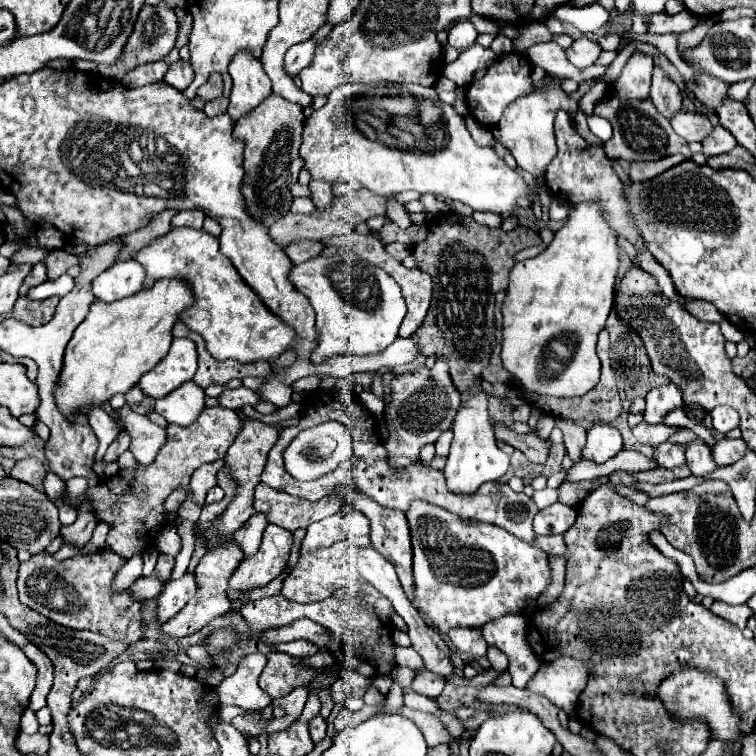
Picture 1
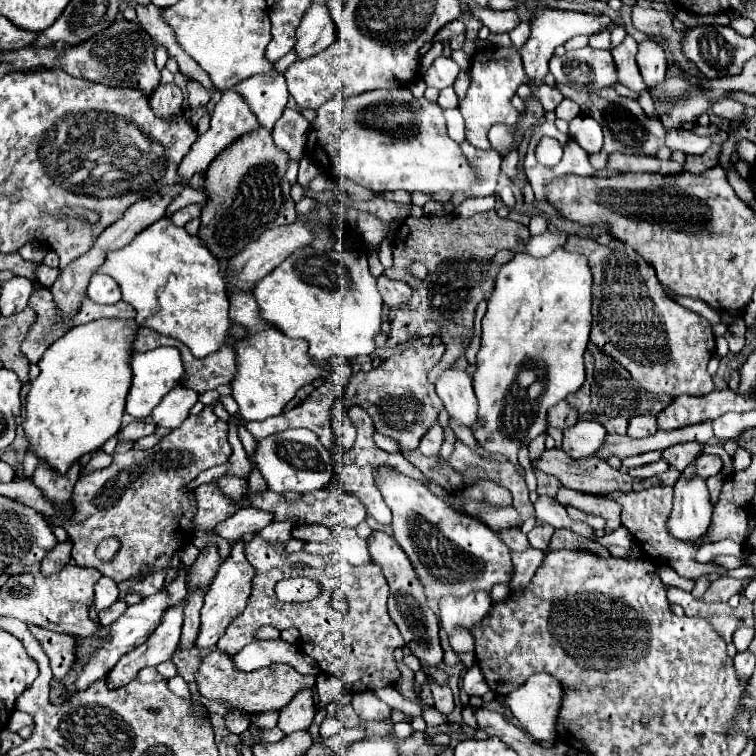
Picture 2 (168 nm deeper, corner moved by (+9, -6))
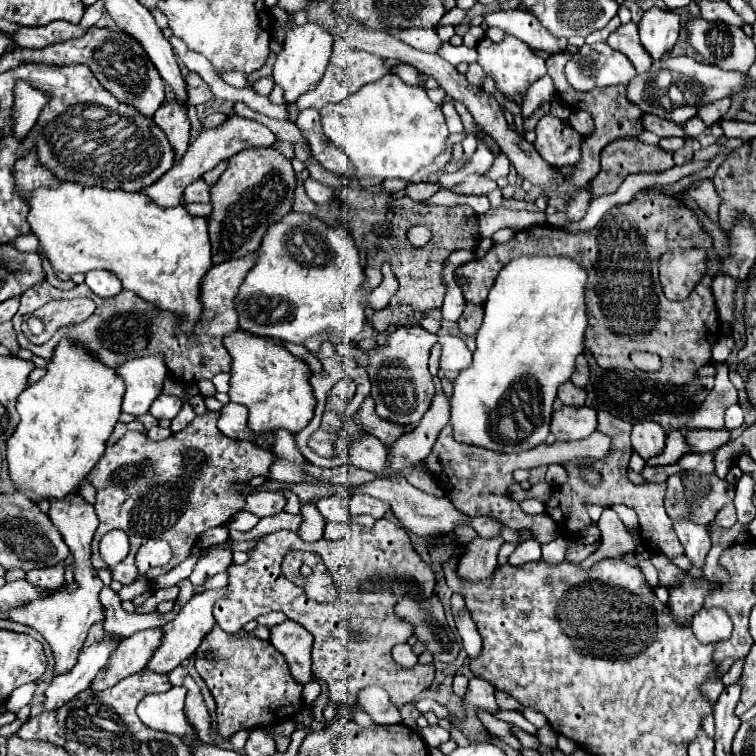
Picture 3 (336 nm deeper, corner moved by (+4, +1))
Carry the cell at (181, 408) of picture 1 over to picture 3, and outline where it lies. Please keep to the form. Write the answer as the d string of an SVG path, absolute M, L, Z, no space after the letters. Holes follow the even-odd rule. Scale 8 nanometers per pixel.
M160 395L156 397L156 401L150 407L150 415L160 419L174 419L178 415L178 411L182 409L182 401L180 397L170 397L170 395Z

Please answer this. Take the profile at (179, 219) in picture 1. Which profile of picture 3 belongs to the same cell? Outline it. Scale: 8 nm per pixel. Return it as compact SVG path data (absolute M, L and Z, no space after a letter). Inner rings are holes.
M202 177L200 179L196 179L194 183L190 183L188 187L186 187L186 191L184 191L184 201L194 201L194 203L204 203L204 201L210 201L210 197L208 197L208 191L210 191L210 185L206 185L206 181L202 181Z

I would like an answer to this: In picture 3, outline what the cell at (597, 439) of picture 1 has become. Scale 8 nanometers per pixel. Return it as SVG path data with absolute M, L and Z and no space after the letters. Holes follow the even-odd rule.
M562 407L552 413L550 433L556 441L584 439L596 431L596 411L590 407Z

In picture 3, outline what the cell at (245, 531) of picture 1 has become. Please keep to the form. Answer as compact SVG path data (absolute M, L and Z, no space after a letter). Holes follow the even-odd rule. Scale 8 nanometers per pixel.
M256 491L246 497L244 509L258 517L268 517L280 513L284 505L286 505L286 497L282 491Z

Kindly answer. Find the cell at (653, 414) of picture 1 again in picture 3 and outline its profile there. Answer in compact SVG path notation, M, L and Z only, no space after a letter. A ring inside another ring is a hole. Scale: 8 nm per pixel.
M642 421L632 427L632 449L644 461L660 455L664 451L664 443L666 443L666 431L654 421Z

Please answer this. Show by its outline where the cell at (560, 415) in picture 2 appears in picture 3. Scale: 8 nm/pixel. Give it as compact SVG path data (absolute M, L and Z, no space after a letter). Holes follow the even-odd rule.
M566 381L560 389L558 389L558 399L564 403L564 405L584 405L584 399L586 399L586 393L584 389L576 387L572 381Z

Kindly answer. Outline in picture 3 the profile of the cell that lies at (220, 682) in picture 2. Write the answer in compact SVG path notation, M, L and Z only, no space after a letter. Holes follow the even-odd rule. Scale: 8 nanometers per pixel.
M218 625L212 627L208 637L200 643L200 647L194 653L194 667L208 685L214 701L216 701L216 721L214 721L214 731L218 737L228 739L240 729L262 729L262 727L274 727L286 719L292 719L302 707L302 685L294 681L290 675L290 669L282 657L268 641L260 641L254 633L224 633Z

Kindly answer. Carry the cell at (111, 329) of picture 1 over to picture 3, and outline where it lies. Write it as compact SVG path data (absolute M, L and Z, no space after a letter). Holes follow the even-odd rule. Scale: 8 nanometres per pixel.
M68 339L60 341L50 363L42 361L38 356L33 356L32 361L36 367L44 367L46 375L22 391L16 401L20 423L6 443L6 465L8 477L16 485L16 491L24 493L32 503L38 503L40 499L66 499L68 495L80 491L82 483L88 479L88 473L104 455L106 441L118 421L124 381L116 377L114 369L96 361L88 351L72 347Z

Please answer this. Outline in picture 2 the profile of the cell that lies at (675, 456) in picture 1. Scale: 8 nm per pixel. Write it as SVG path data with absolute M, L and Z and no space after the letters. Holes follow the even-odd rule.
M685 442L685 444L677 444L677 446L671 446L671 448L665 448L663 450L663 460L669 466L675 466L679 472L683 472L695 460L697 454L701 454L701 444Z

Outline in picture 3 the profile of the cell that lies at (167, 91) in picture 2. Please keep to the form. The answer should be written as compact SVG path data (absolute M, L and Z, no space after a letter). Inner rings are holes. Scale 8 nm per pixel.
M176 101L164 103L154 115L154 123L160 125L168 141L172 141L172 149L176 151L176 161L180 161L180 157L184 157L188 149L188 139L190 139L190 123L186 117L186 107L178 107Z

